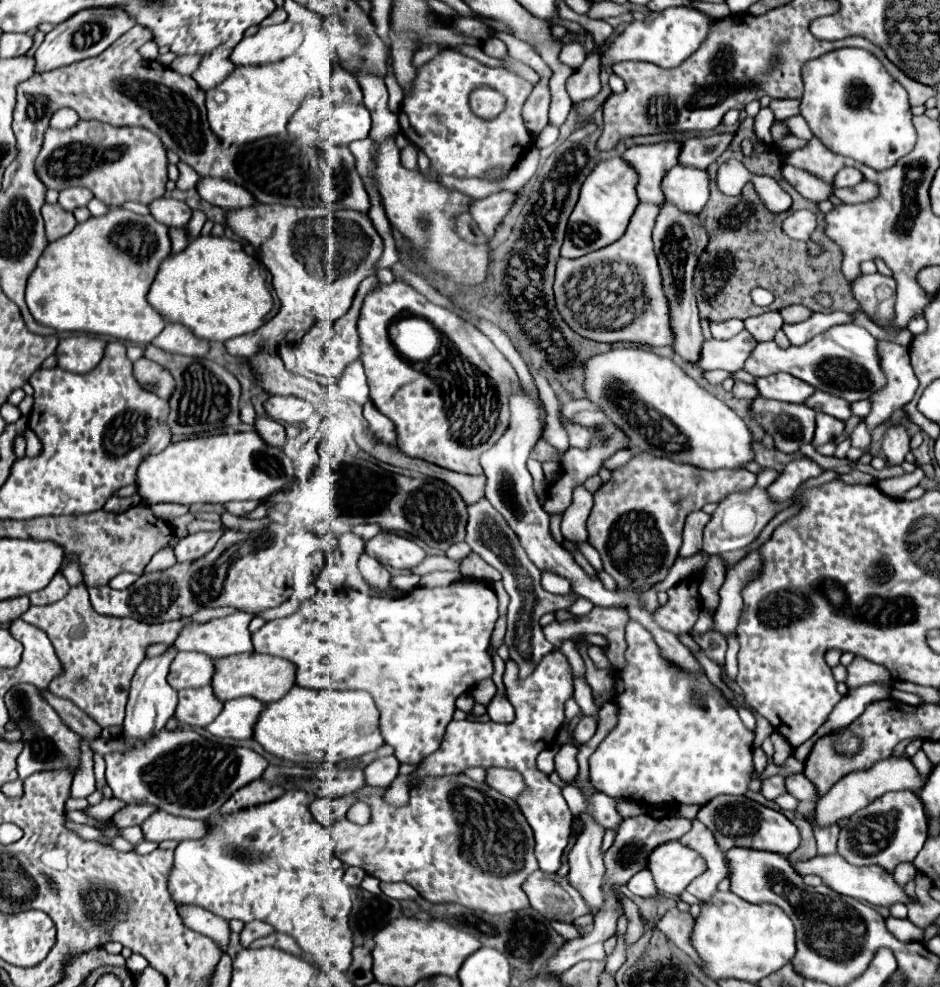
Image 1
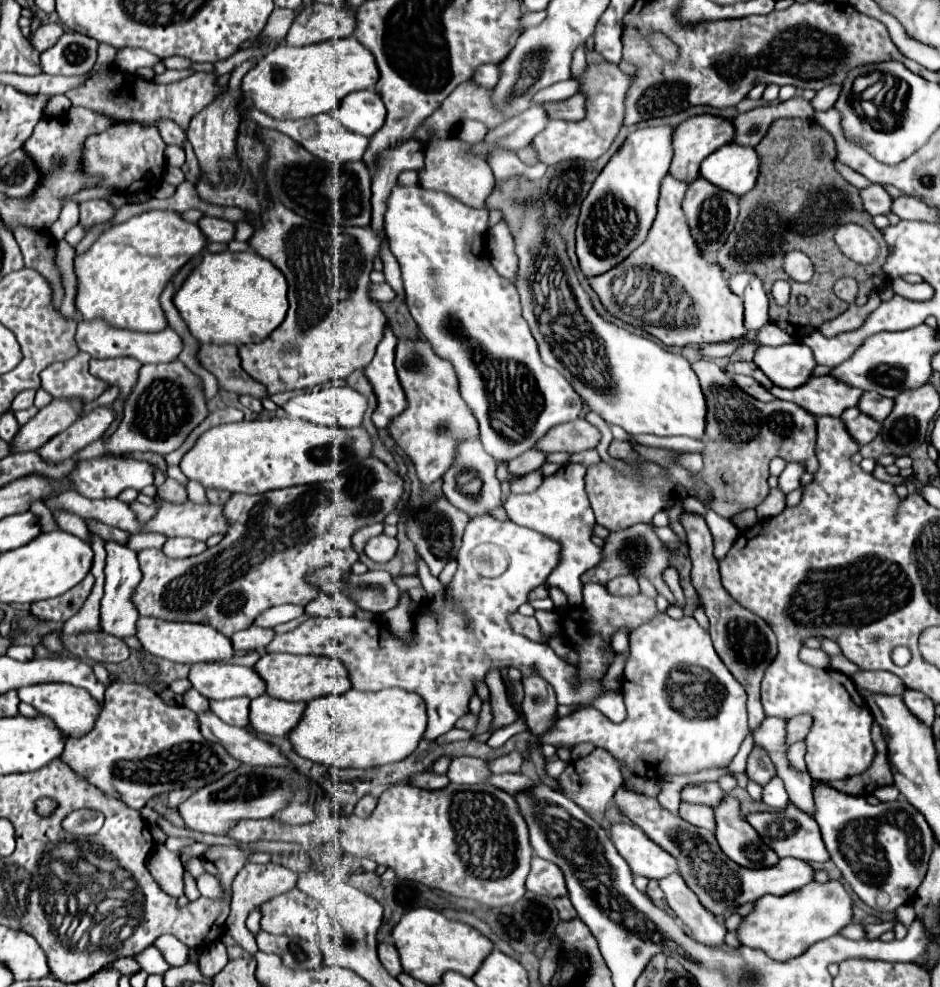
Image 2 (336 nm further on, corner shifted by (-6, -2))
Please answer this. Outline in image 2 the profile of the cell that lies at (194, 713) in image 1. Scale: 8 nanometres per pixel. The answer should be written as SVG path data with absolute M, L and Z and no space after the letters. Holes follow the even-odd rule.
M228 698L228 700L210 700L210 710L226 724L248 726L248 704L250 698Z

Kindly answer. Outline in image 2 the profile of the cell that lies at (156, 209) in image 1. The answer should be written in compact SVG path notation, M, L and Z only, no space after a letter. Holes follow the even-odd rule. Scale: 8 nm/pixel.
M202 216L198 220L200 230L204 232L204 236L208 238L208 242L224 242L228 244L234 238L234 224L222 218L210 218L210 216Z

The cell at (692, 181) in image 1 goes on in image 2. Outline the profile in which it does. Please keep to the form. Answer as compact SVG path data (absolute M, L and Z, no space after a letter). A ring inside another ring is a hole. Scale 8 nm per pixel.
M726 144L704 158L700 172L702 172L702 178L706 178L716 188L726 190L740 198L756 182L758 156L754 148Z

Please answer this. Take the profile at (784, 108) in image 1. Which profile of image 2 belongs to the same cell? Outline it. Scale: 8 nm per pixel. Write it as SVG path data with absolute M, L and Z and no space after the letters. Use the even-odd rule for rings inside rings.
M838 84L824 86L822 90L816 92L816 96L810 100L810 104L812 104L814 110L828 110L828 108L834 106L838 94L840 94L840 86L838 86Z

